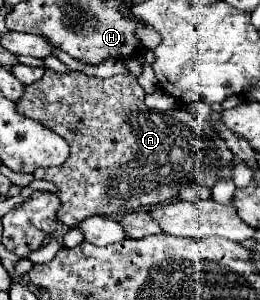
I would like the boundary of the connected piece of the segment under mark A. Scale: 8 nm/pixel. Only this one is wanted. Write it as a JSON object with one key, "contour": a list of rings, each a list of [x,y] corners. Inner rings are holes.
{"contour":[[[45,70],[43,78],[25,86],[25,92],[23,96],[19,98],[17,102],[17,112],[25,118],[31,118],[31,120],[37,120],[41,122],[45,128],[61,134],[69,146],[71,146],[71,154],[67,158],[67,162],[59,168],[43,168],[43,170],[35,170],[35,178],[39,180],[49,180],[57,186],[57,196],[61,200],[61,206],[57,210],[57,220],[69,228],[73,228],[75,224],[81,222],[81,218],[87,218],[87,216],[95,216],[95,214],[103,214],[103,216],[109,216],[109,214],[127,214],[127,210],[137,210],[139,206],[157,206],[157,204],[165,204],[165,202],[171,202],[177,198],[177,192],[181,188],[181,184],[187,184],[195,178],[199,180],[205,180],[209,186],[215,184],[217,178],[231,178],[231,150],[227,148],[227,144],[217,136],[217,132],[207,124],[207,122],[201,122],[201,120],[195,120],[187,110],[183,108],[173,108],[173,110],[167,110],[167,112],[159,112],[159,110],[149,110],[143,102],[145,98],[145,92],[143,88],[135,82],[137,78],[131,76],[131,74],[119,74],[119,76],[111,76],[111,78],[95,78],[95,76],[87,76],[83,72],[65,72],[65,74],[59,74],[55,70]]]}

